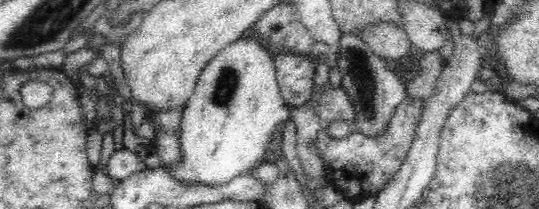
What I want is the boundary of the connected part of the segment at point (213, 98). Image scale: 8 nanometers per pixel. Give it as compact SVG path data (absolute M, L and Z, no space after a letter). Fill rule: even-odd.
M245 32L239 39L224 47L201 71L193 95L182 111L178 134L181 157L168 171L179 182L221 186L239 175L250 173L262 162L269 138L278 123L289 119L290 105L285 103L276 80L273 55L259 40Z

